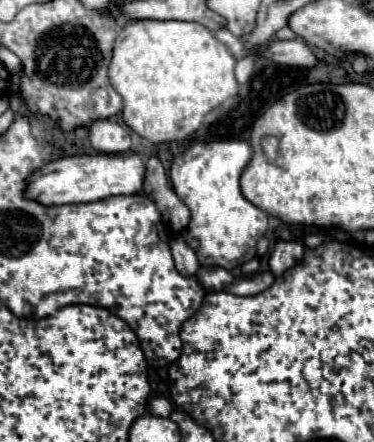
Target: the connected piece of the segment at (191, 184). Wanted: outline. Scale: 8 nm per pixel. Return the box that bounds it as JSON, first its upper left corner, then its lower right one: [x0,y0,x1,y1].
[171,140,269,270]

